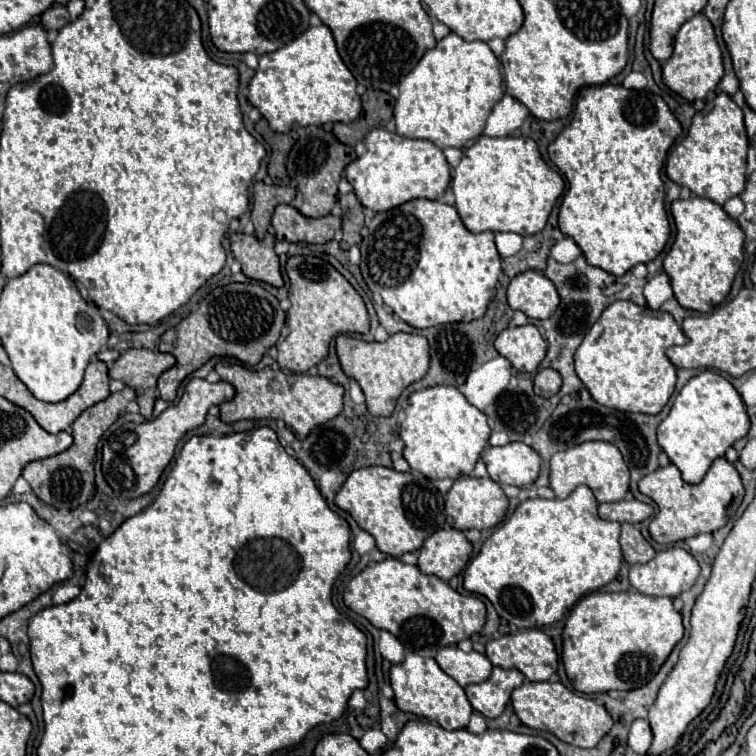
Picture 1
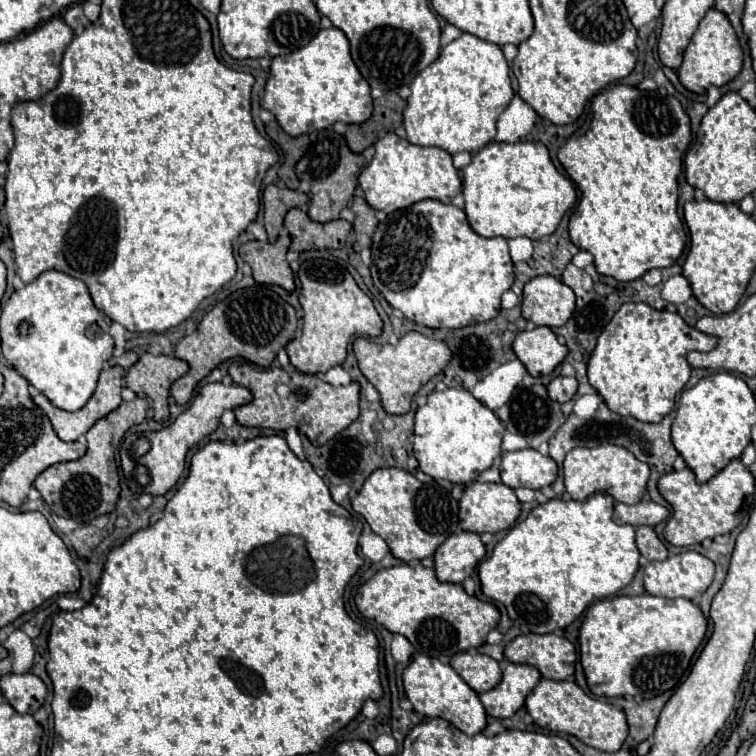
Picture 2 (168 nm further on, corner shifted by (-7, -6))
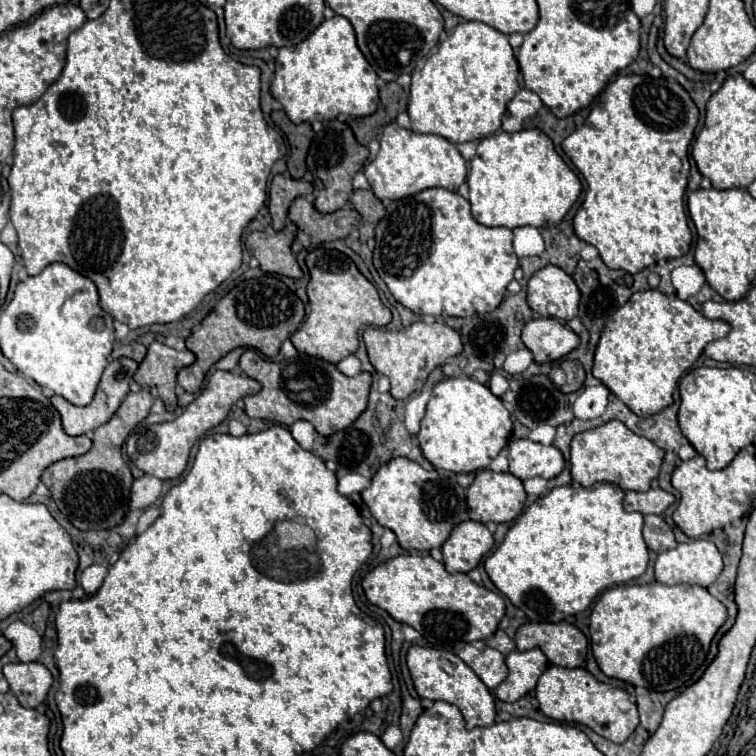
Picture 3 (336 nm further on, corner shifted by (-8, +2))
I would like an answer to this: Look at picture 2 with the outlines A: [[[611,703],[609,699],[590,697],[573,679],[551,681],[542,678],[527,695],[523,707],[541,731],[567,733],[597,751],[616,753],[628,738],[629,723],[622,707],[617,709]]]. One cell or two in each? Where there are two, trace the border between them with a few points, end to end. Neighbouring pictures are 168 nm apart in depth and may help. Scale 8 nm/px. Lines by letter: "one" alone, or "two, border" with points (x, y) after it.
A: one

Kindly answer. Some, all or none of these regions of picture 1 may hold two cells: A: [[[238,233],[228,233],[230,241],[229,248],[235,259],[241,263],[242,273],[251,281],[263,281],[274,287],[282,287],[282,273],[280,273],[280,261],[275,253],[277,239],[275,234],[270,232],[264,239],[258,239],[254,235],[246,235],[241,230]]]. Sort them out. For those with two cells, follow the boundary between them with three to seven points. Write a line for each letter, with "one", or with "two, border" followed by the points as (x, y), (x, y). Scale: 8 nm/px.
A: one

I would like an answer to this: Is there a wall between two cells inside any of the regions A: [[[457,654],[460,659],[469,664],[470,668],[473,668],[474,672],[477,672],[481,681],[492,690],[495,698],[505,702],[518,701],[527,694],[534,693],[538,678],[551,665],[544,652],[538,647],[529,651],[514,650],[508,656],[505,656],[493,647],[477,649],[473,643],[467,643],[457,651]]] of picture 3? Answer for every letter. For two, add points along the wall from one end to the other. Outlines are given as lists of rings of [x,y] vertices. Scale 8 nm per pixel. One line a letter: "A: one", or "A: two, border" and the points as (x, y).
A: two, border (505, 656), (504, 661), (507, 667), (507, 675), (492, 691)

